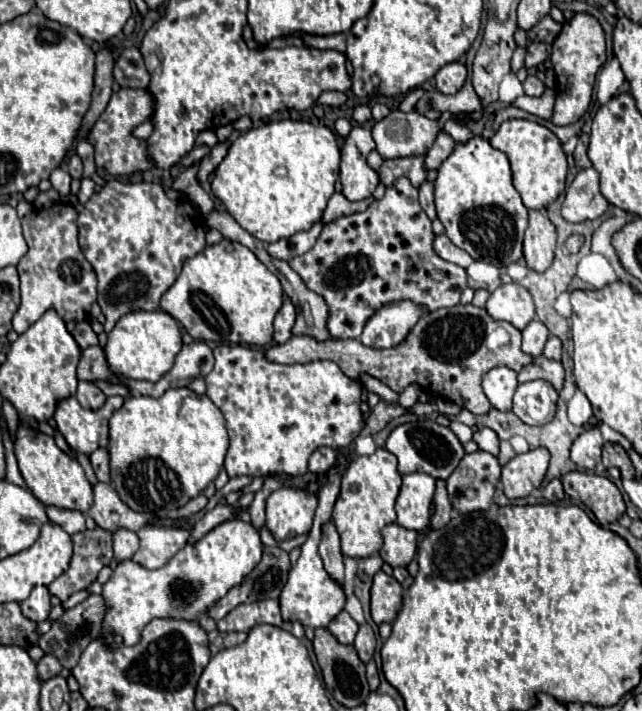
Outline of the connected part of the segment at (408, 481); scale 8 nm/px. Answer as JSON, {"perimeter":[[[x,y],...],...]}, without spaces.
{"perimeter":[[[406,474],[396,500],[398,524],[408,530],[424,530],[430,520],[430,506],[434,502],[436,480],[428,474]]]}

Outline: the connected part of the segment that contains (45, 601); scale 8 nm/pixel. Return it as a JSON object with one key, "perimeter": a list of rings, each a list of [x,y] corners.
{"perimeter":[[[36,586],[32,590],[32,594],[20,602],[20,608],[22,608],[22,614],[32,620],[32,622],[44,622],[50,614],[50,592],[46,586]]]}

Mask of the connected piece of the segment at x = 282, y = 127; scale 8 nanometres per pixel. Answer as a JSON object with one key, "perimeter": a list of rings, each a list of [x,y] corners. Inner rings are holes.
{"perimeter":[[[280,120],[260,128],[252,128],[240,134],[222,164],[216,168],[212,178],[212,192],[224,204],[224,208],[232,214],[232,218],[254,238],[270,244],[282,238],[290,238],[298,232],[310,230],[316,222],[320,222],[324,208],[334,194],[334,184],[338,180],[340,168],[340,144],[332,130],[326,126],[314,126],[310,122],[294,122],[294,120]],[[284,164],[288,166],[288,176],[280,178],[272,174],[272,168]]]}

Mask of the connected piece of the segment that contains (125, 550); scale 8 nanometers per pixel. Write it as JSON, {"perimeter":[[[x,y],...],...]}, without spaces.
{"perimeter":[[[118,530],[116,536],[112,536],[112,546],[114,546],[114,560],[120,564],[126,558],[130,558],[136,548],[138,548],[138,536],[128,532],[128,530]]]}

